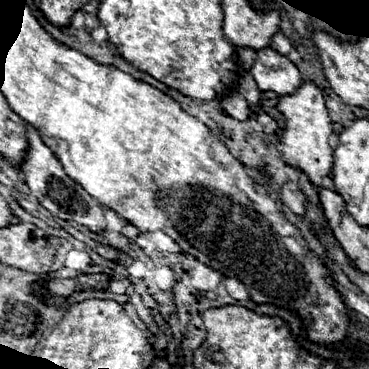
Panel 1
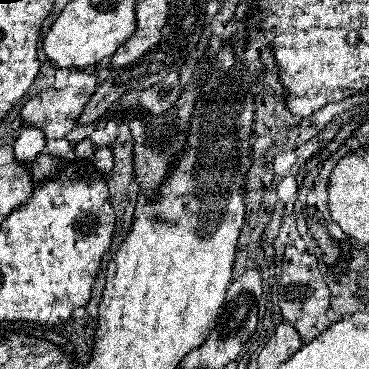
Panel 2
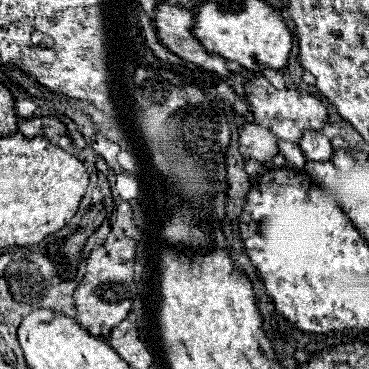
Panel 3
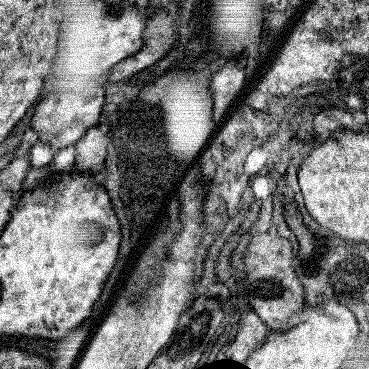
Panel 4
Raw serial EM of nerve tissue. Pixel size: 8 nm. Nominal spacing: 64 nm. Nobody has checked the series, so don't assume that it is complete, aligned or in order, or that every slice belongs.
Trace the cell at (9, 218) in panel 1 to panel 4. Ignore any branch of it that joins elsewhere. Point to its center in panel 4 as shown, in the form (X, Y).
(252, 332)

